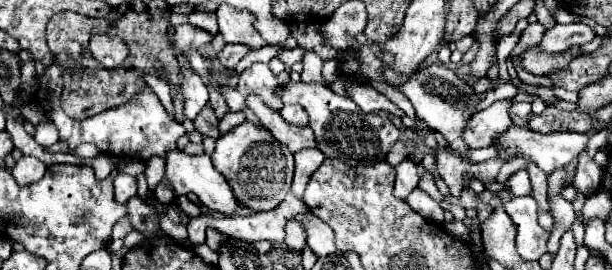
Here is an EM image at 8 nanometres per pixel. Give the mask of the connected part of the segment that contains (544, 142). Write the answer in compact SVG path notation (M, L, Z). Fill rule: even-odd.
M512 127L508 129L502 137L498 137L498 141L494 141L494 145L498 147L504 147L504 151L500 153L500 157L506 157L506 159L512 159L512 157L530 157L546 175L550 175L556 167L562 167L562 165L568 165L570 161L578 159L580 153L586 149L588 145L588 139L590 135L588 133L570 133L570 131L558 131L558 133L548 133L548 135L542 135L542 133L536 133L536 131L530 131L530 129L522 129L522 127Z

